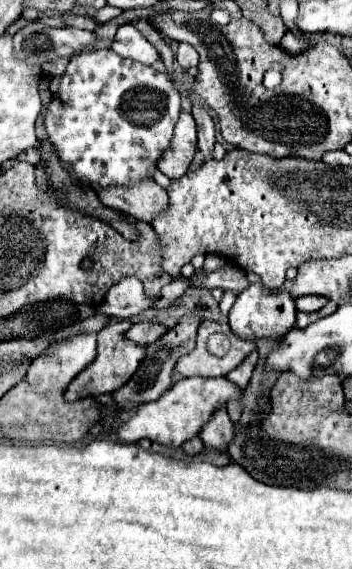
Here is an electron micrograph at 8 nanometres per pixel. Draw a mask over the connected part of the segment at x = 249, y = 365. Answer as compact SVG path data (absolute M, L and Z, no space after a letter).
M253 351L249 357L245 357L245 361L243 361L239 367L235 367L235 369L227 375L227 379L233 381L233 383L239 385L239 387L247 387L255 365L257 365L257 351Z

